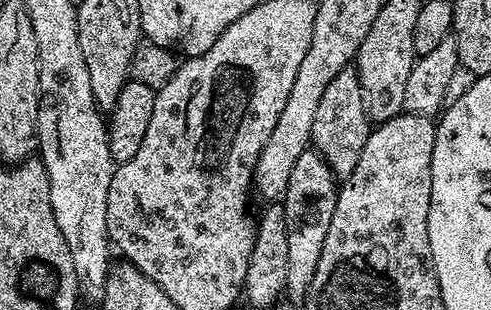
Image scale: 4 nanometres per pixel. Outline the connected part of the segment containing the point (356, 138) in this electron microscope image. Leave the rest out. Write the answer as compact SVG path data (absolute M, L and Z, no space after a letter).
M351 68L337 72L321 95L311 133L311 146L327 161L336 179L348 178L353 168L357 168L357 160L361 160L361 151L365 149L365 140L369 140L372 129L359 75Z

